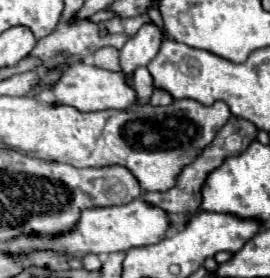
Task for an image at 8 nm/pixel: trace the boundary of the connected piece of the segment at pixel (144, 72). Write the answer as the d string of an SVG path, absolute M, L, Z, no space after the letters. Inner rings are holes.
M140 67L140 69L136 69L136 73L132 73L132 81L134 81L136 97L138 97L138 103L140 103L140 105L146 105L146 103L150 101L152 91L154 91L150 79L152 79L152 77L148 75L148 69L146 69L146 67Z

